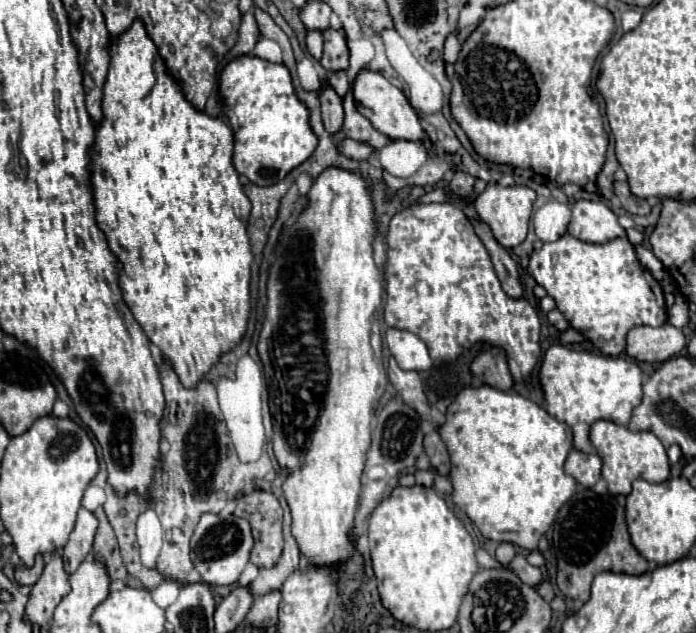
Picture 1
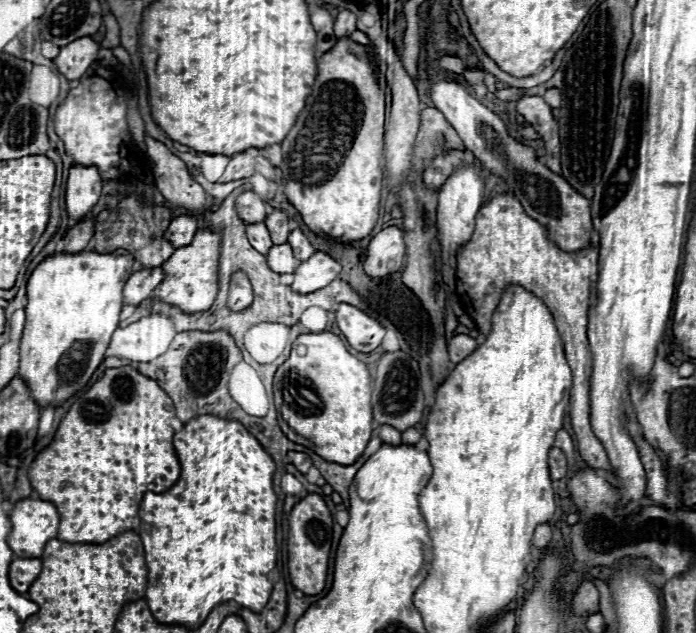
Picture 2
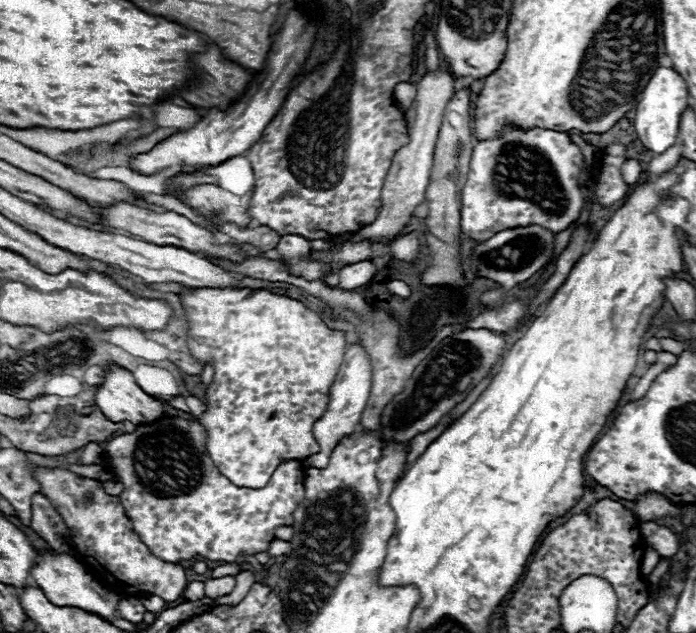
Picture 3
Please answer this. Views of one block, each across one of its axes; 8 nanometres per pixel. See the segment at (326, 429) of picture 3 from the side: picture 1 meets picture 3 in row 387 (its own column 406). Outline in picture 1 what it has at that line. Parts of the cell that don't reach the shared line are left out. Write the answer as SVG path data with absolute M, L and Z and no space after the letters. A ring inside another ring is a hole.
M388 328L386 344L402 370L420 372L432 368L432 358L428 354L428 348L416 334Z

